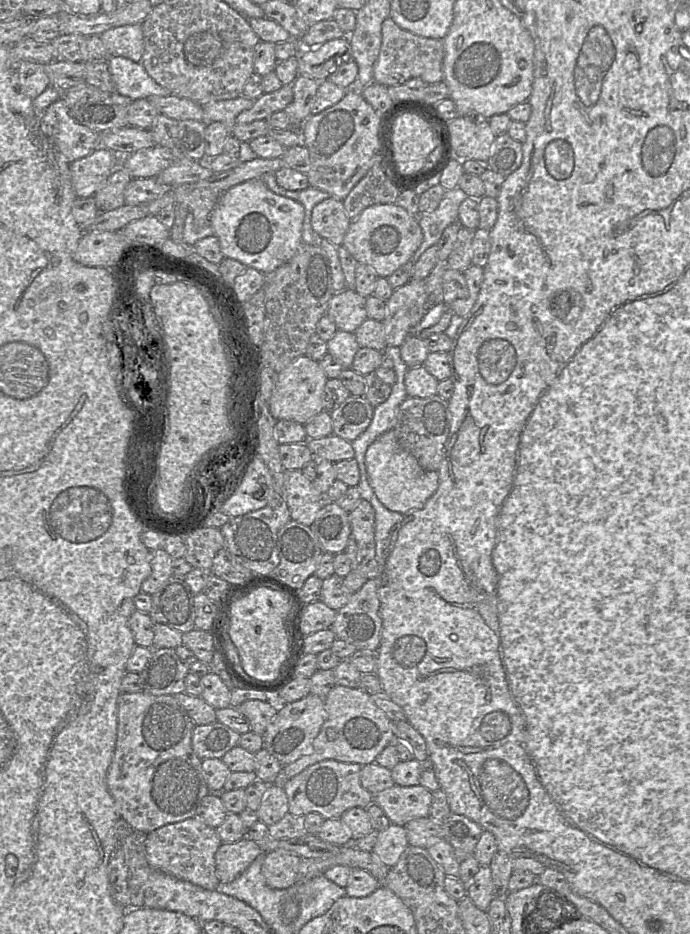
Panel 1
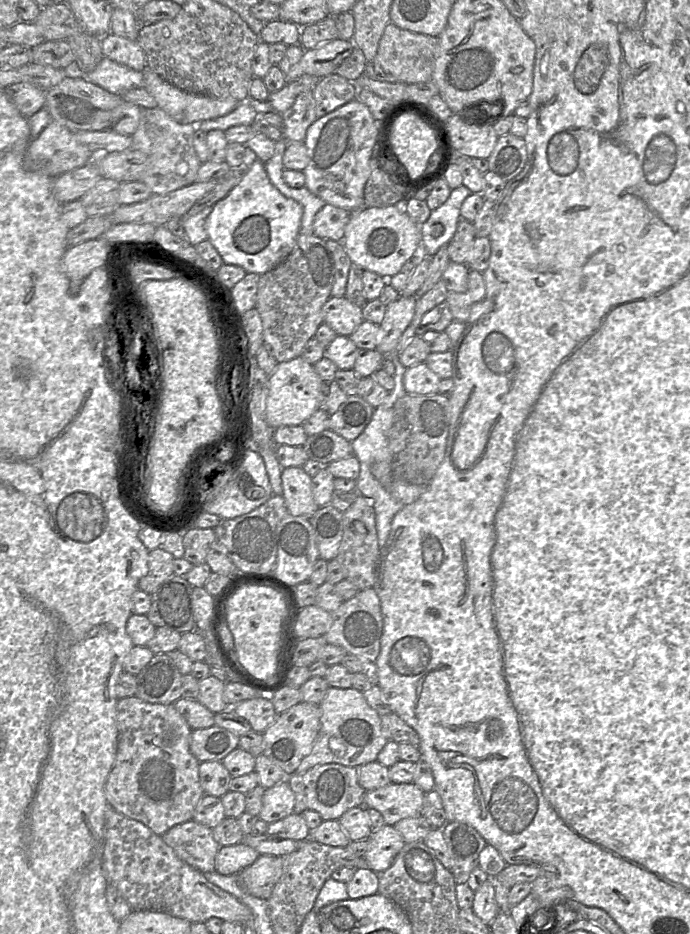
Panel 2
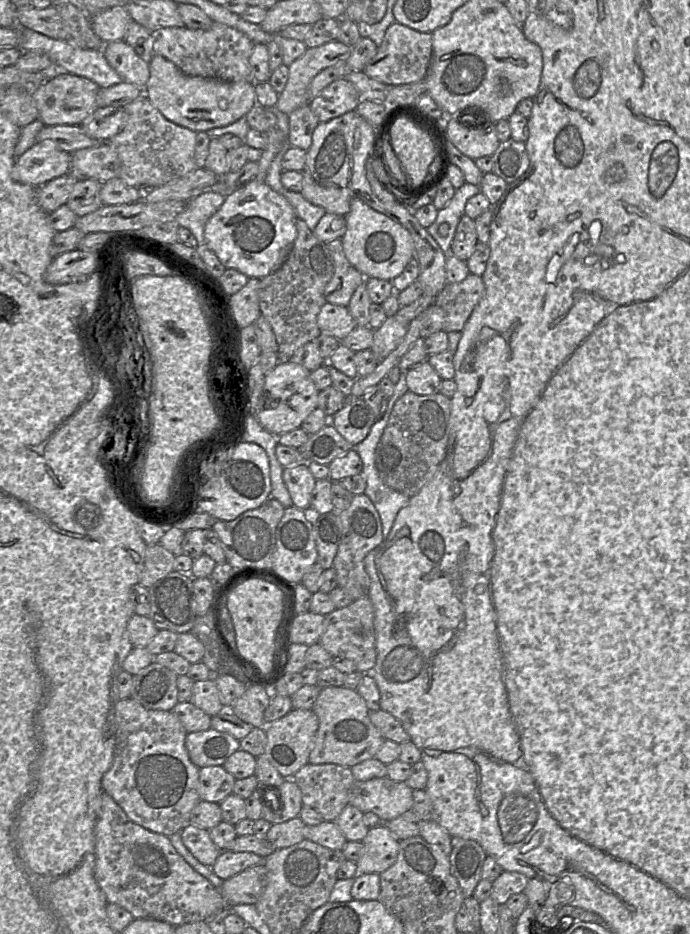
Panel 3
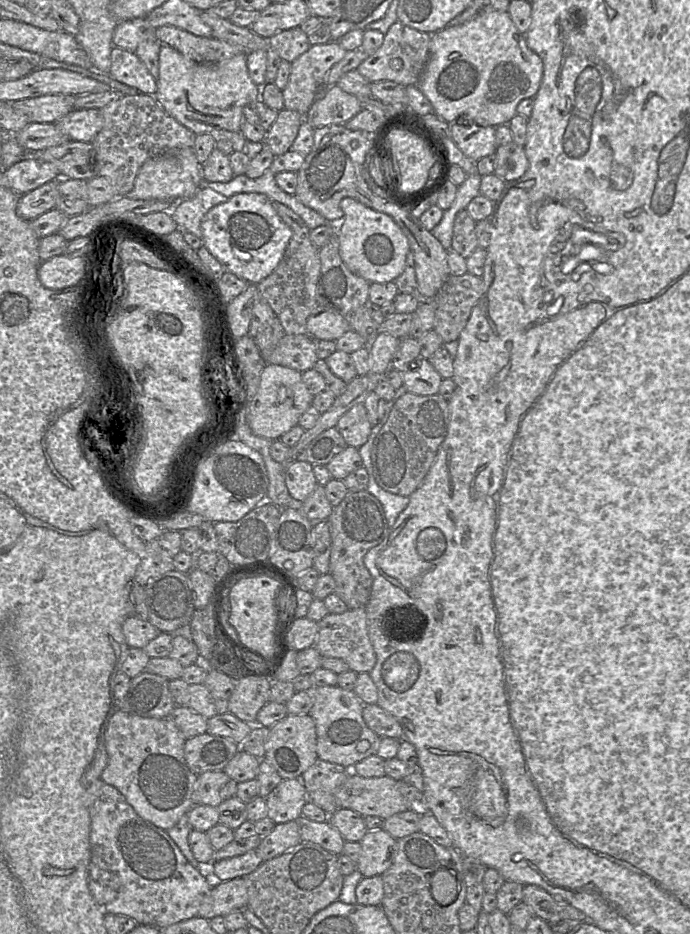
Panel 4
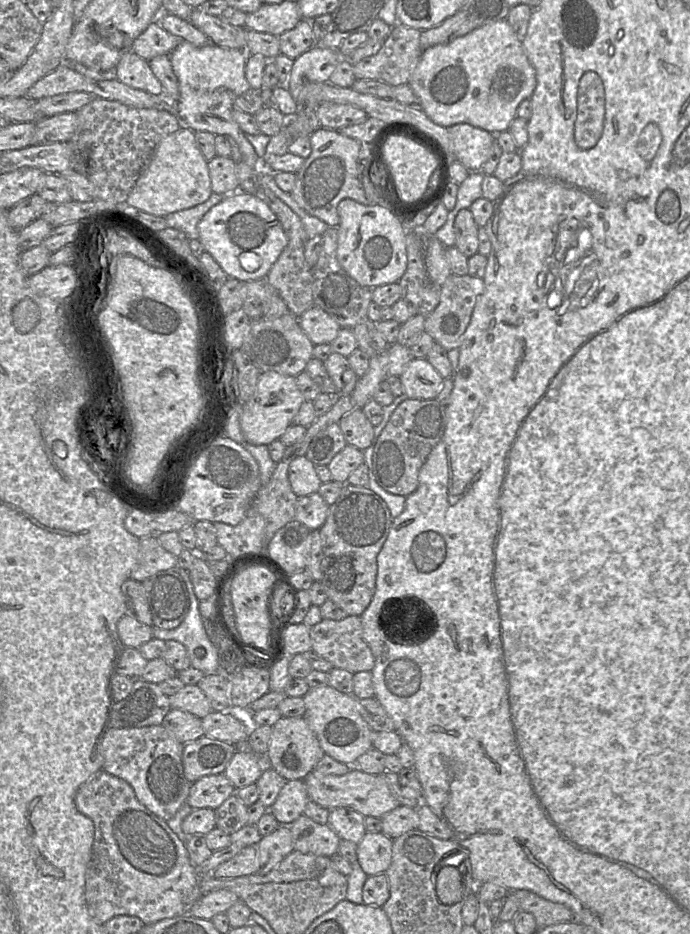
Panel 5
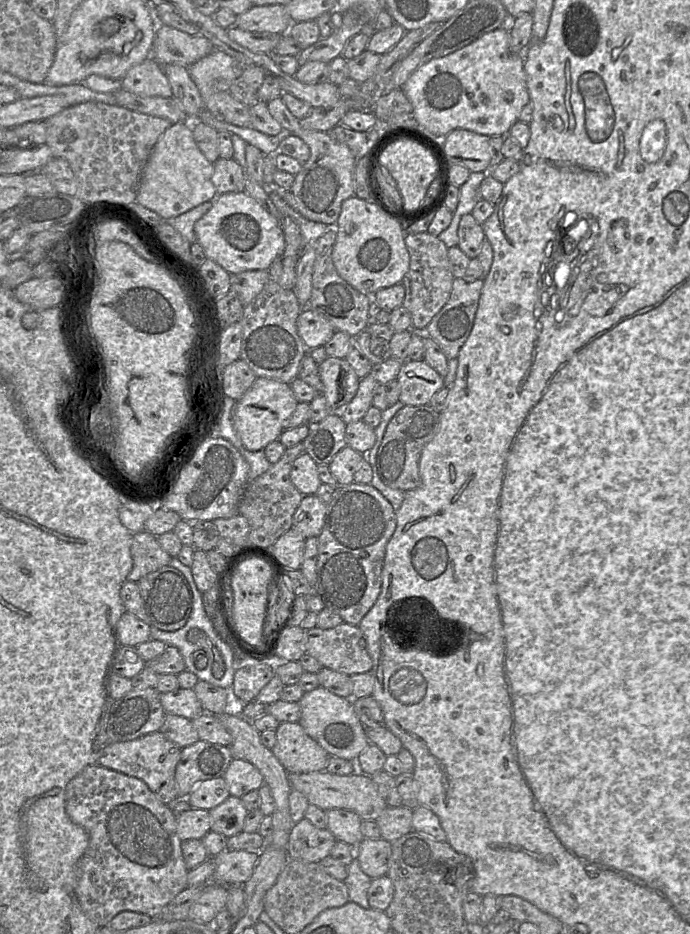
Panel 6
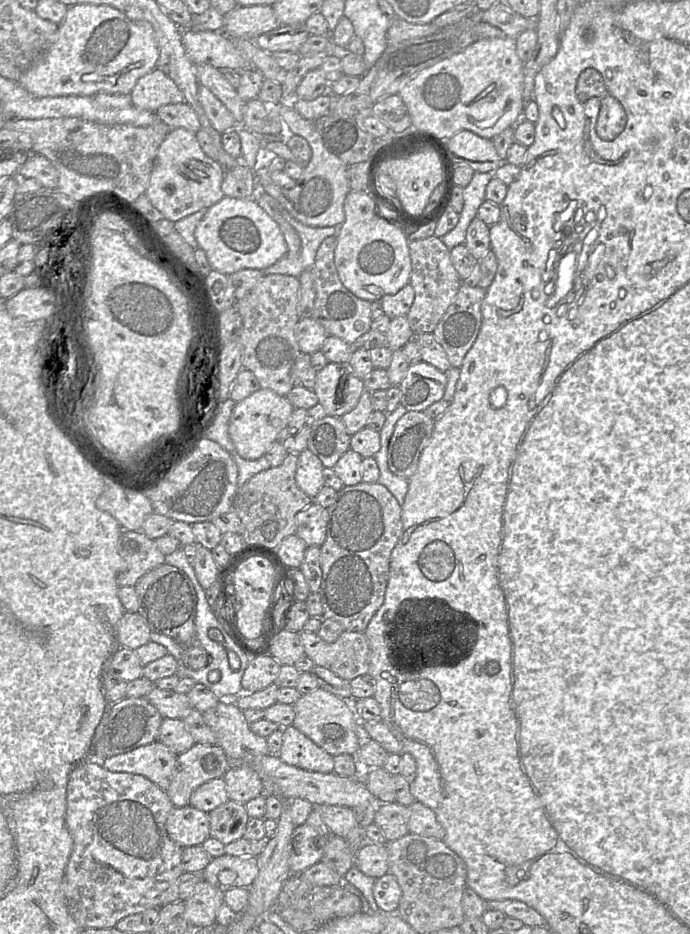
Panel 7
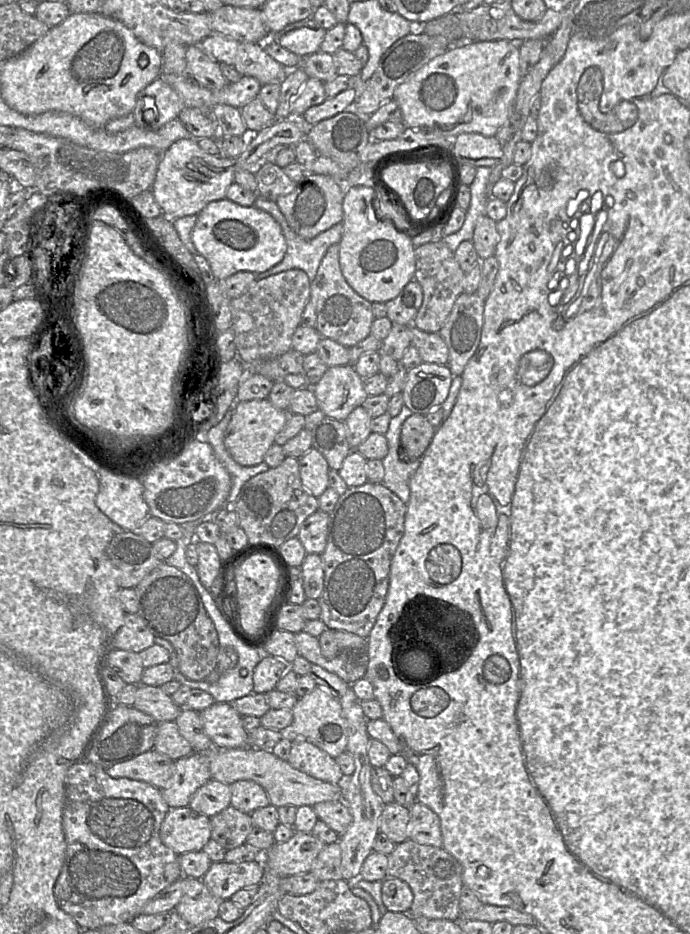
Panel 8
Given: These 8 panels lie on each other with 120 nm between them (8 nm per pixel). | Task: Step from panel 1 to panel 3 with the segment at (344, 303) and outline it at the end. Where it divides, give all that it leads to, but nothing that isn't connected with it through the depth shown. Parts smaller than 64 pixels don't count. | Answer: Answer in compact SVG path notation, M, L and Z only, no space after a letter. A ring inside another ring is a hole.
M327 302L318 313L317 325L321 332L340 341L357 326L347 307Z

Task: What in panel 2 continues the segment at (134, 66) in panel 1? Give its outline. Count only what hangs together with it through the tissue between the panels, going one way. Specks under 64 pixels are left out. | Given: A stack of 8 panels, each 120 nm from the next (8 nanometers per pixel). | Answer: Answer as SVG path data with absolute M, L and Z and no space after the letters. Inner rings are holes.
M105 56L96 68L88 73L81 72L76 61L65 69L68 75L78 75L116 95L122 95L133 88L144 87L143 71L136 71Z

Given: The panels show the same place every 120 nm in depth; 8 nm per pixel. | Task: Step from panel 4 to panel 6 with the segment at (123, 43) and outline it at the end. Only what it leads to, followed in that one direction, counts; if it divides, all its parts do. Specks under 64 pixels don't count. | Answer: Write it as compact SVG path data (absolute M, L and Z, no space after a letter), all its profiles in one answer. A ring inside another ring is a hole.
M158 24L150 56L158 64L188 67L214 50L203 35L189 35L164 24Z

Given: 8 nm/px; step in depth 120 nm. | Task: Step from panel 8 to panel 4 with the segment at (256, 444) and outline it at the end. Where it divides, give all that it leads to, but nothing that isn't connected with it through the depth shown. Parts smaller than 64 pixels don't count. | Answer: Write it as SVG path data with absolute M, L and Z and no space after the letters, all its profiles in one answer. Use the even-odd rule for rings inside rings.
M266 364L258 390L248 405L247 424L254 435L279 440L283 434L298 425L301 415L312 405L313 397L302 380L302 372L286 366Z

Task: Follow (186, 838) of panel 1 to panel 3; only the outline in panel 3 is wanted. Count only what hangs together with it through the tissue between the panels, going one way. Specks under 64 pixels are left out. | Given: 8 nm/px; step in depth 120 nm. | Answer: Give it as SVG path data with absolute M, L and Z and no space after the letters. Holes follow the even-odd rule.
M189 824L182 829L181 838L200 863L212 867L222 850L212 841L209 830Z

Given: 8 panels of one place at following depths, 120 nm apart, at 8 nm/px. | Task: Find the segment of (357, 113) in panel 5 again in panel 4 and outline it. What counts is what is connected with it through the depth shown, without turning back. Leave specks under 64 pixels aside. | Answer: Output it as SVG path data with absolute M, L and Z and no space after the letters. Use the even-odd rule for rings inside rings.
M338 85L331 86L311 105L305 120L315 129L332 124L344 124L362 110L362 102Z

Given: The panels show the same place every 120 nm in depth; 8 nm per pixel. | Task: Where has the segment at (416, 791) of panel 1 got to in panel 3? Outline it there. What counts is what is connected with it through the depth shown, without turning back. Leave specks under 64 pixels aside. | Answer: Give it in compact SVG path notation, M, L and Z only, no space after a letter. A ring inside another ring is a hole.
M386 777L354 781L348 792L348 804L363 813L373 812L388 822L413 807L413 789L405 781Z

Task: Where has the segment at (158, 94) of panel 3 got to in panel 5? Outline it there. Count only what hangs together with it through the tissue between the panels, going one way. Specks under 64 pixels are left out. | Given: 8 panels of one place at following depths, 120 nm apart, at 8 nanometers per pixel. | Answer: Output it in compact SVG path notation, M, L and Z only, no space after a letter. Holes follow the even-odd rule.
M182 41L169 54L179 83L175 113L194 132L207 131L214 135L231 136L238 144L242 160L251 167L260 167L260 159L254 147L233 118L235 99L251 88L245 77L247 56L245 50L229 49L213 43L196 47Z

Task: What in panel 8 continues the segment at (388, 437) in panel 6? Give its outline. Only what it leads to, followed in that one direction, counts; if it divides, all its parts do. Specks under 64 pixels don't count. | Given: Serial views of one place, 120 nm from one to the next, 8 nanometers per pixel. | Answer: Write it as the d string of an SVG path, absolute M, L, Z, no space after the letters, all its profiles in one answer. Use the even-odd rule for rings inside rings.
M412 414L402 424L399 459L403 462L419 460L426 451L435 429L425 415Z

